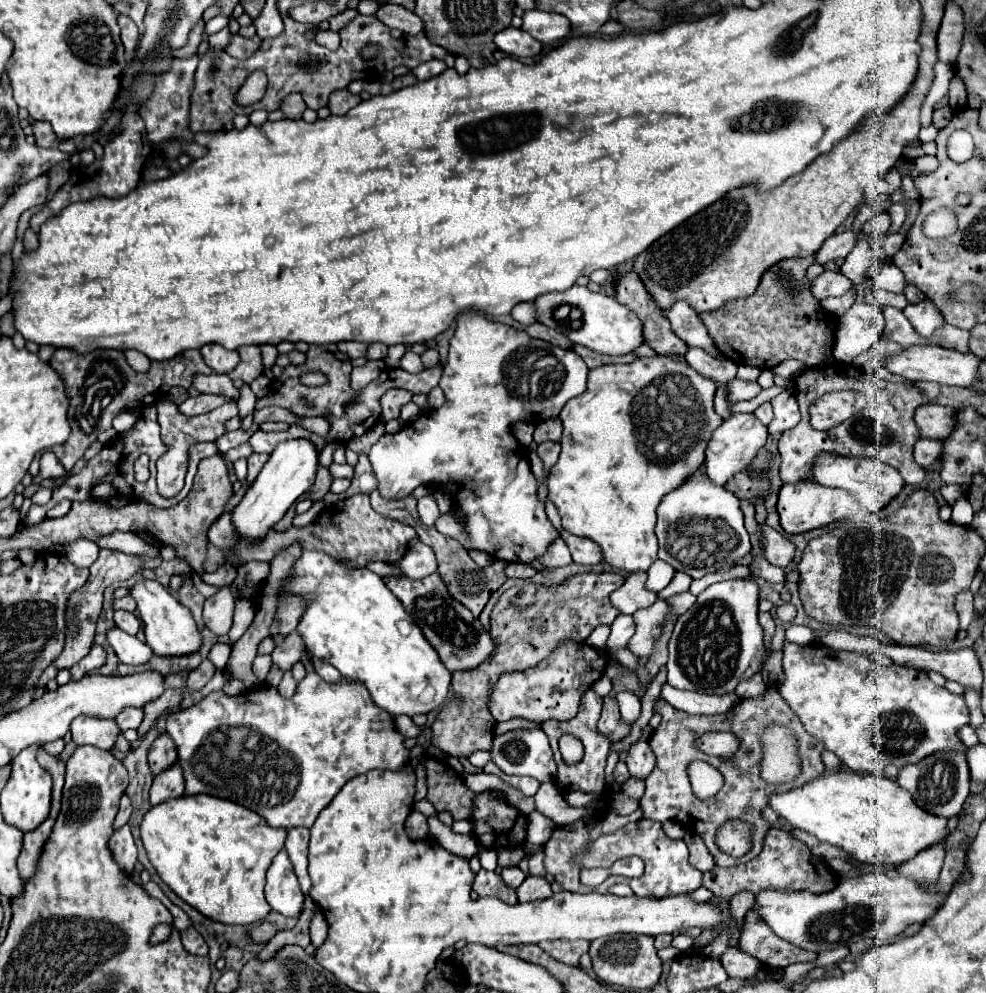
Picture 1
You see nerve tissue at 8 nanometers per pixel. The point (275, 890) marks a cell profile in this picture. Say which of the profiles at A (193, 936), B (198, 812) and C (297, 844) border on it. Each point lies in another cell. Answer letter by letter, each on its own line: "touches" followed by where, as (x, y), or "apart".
A: apart
B: touches (265, 880)
C: touches (294, 871)

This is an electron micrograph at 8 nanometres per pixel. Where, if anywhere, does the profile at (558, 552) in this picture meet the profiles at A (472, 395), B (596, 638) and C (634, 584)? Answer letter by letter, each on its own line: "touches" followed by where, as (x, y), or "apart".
A: touches (544, 551)
B: apart
C: apart

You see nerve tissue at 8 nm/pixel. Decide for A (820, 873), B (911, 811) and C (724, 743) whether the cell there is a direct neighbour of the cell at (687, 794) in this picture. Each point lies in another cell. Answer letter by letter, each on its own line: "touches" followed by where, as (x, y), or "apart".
A: touches (749, 859)
B: touches (815, 776)
C: touches (716, 755)

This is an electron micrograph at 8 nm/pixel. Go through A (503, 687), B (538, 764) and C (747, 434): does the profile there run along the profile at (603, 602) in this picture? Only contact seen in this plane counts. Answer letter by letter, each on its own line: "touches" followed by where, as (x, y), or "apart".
A: touches (522, 670)
B: touches (482, 749)
C: apart

